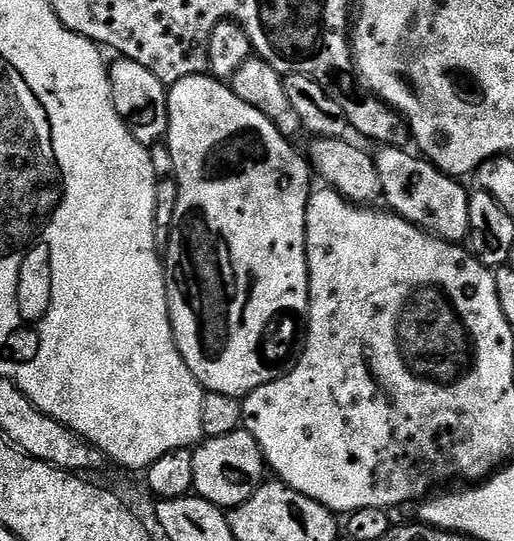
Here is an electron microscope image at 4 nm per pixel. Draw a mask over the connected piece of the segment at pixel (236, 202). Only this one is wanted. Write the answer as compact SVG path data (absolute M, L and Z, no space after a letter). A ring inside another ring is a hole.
M199 73L186 79L178 79L168 91L168 136L166 144L170 151L170 159L174 159L172 172L178 183L178 207L174 207L174 223L168 234L168 247L163 258L164 279L168 282L168 314L172 320L172 330L178 351L190 367L192 374L204 390L218 395L230 395L243 399L271 381L277 381L280 374L288 373L295 367L300 358L302 348L296 337L295 329L308 320L308 248L306 247L306 207L313 192L314 173L309 162L292 150L293 142L283 137L250 103L242 103L238 95L234 95L231 84L217 81L211 75Z

